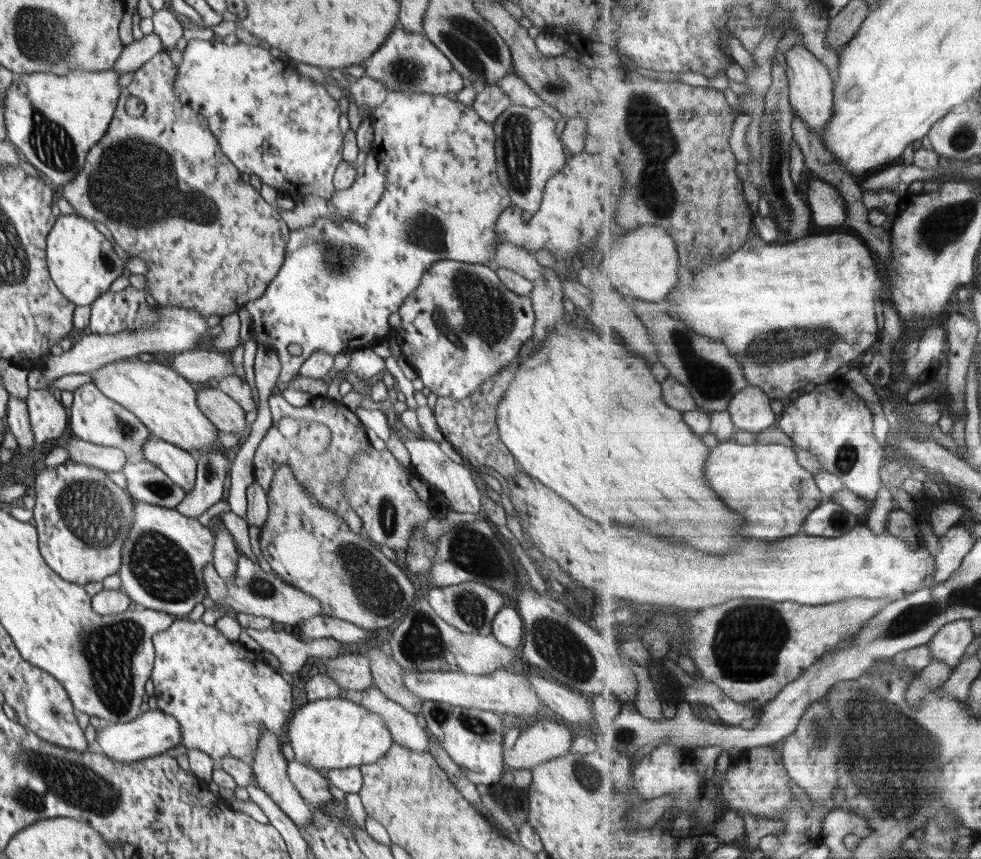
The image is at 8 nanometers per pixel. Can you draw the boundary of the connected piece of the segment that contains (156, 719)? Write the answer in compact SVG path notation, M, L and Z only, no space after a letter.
M160 710L146 711L130 722L109 723L97 730L97 750L116 762L130 764L151 756L166 753L181 744L180 723L169 714Z

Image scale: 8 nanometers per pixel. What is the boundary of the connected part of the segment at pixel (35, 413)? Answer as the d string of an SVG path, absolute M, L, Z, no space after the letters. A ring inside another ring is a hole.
M29 389L27 397L28 418L34 440L45 443L62 438L68 428L64 406L56 400L51 389Z

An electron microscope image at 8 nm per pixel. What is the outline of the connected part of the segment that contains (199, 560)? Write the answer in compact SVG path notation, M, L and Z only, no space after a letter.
M133 501L135 520L126 533L122 545L122 564L118 574L122 584L120 590L126 593L138 605L155 611L167 612L175 617L186 617L196 604L204 602L208 596L204 582L205 564L213 564L213 552L216 540L210 526L202 525L198 519L188 518L176 509L156 506L148 502Z

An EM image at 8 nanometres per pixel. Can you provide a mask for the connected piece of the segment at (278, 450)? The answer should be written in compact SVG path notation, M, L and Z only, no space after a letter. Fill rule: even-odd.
M268 395L272 426L262 438L253 456L254 479L268 494L270 483L276 470L282 465L292 468L292 475L301 486L311 492L320 504L327 506L334 514L343 518L351 530L359 534L363 527L349 500L343 497L342 480L350 459L355 452L368 451L372 448L366 436L365 428L354 411L350 411L342 402L327 398L312 398L307 406L294 408L282 395Z

